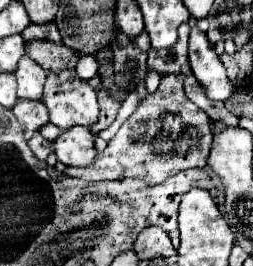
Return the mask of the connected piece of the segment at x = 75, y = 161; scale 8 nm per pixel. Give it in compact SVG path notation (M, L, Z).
M75 126L53 140L53 152L67 166L89 166L97 154L89 128Z

